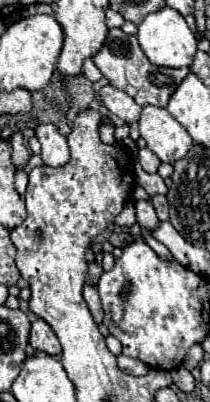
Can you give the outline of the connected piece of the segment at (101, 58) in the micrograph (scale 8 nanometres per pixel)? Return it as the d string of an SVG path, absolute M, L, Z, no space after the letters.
M112 28L108 32L104 46L92 60L96 62L98 70L108 78L108 82L114 88L132 96L136 100L136 104L140 104L140 106L152 104L152 106L166 108L170 96L176 92L176 86L180 86L182 80L190 74L190 68L162 68L162 66L150 64L146 54L140 50L136 36L124 34L120 28Z

